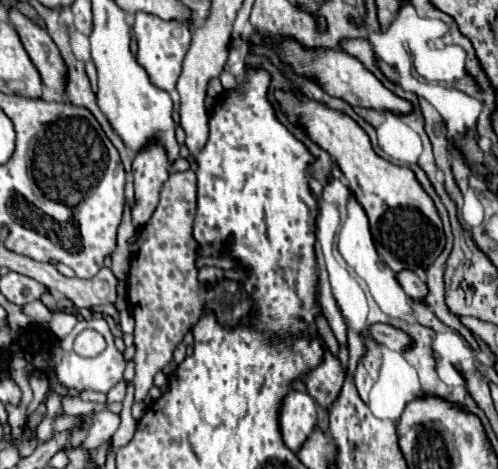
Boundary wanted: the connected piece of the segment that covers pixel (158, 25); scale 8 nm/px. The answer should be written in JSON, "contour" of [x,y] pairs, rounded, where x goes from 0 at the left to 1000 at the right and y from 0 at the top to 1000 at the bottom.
{"contour":[[[273,28],[269,75],[277,87],[273,130],[293,147],[305,181],[313,181],[325,194],[345,198],[353,190],[353,173],[361,164],[365,126],[369,126],[378,96],[382,96],[382,75],[386,75],[382,58],[369,53],[365,45],[353,45],[353,41],[329,45],[313,32],[301,32],[301,28]]]}

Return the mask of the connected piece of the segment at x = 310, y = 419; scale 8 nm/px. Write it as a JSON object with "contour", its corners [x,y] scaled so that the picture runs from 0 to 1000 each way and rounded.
{"contour":[[[578,834],[562,868],[566,936],[590,966],[602,962],[635,910],[635,855],[618,838]]]}

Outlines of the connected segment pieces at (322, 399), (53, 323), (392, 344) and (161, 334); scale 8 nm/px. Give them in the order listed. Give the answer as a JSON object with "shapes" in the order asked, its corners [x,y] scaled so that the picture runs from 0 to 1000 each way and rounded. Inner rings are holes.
{"shapes":[[[[655,744],[647,778],[627,787],[610,804],[610,817],[618,825],[618,838],[639,855],[647,872],[663,872],[663,864],[679,851],[679,838],[691,817],[691,795],[683,770]]],[[[112,663],[112,667],[104,667],[104,680],[100,680],[96,697],[116,719],[129,719],[129,714],[137,714],[145,706],[145,697],[153,693],[153,684],[157,684],[153,672],[133,667],[133,663]]],[[[755,689],[755,693],[743,701],[743,710],[747,710],[747,719],[751,719],[763,736],[771,736],[771,740],[779,740],[779,744],[791,744],[791,748],[799,748],[799,753],[811,753],[815,744],[823,744],[823,719],[819,719],[819,710],[811,710],[807,701],[795,701],[795,697],[787,697],[787,693]]],[[[369,365],[341,373],[337,386],[325,394],[321,407],[321,433],[289,484],[289,497],[281,514],[265,527],[265,552],[261,552],[261,582],[257,582],[257,638],[265,655],[265,676],[273,680],[269,697],[269,731],[273,731],[273,804],[269,804],[269,855],[281,859],[297,842],[305,825],[305,804],[329,787],[345,770],[345,753],[353,736],[365,727],[365,719],[394,693],[394,684],[418,667],[430,663],[438,672],[438,684],[458,697],[474,697],[486,676],[494,676],[506,659],[502,633],[482,616],[482,603],[462,595],[442,595],[434,612],[418,616],[414,608],[398,603],[398,574],[394,574],[394,514],[386,505],[386,475],[394,454],[394,373],[390,365]]]]}

